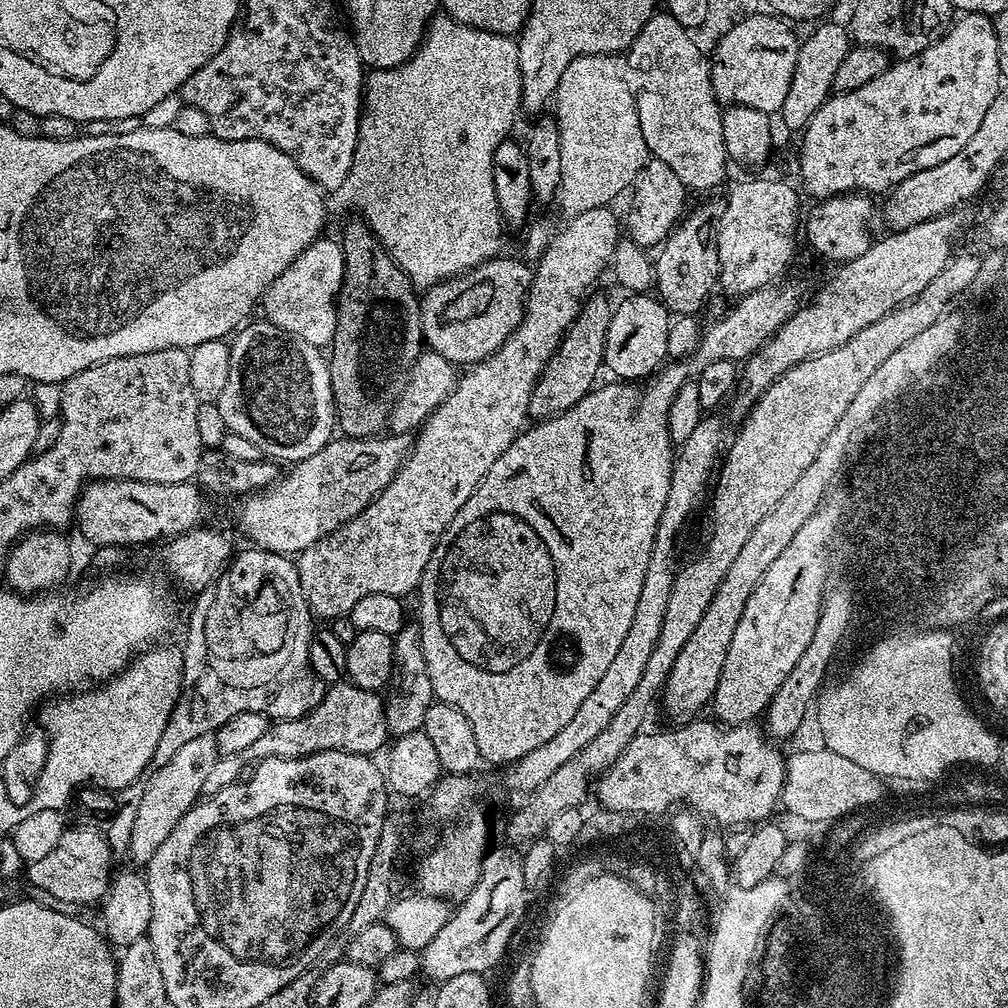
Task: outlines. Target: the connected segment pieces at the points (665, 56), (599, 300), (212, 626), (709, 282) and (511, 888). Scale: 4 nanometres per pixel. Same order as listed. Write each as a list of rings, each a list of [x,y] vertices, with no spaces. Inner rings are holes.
[[[657,11],[642,26],[637,38],[628,48],[623,69],[624,77],[632,86],[642,138],[646,141],[649,153],[670,166],[685,189],[692,191],[716,187],[724,178],[728,159],[722,138],[722,106],[714,94],[710,78],[711,63],[691,36],[691,31],[667,11]]]
[[[595,296],[585,301],[560,340],[556,353],[540,372],[538,382],[530,394],[528,407],[528,415],[533,421],[548,420],[551,416],[570,410],[570,406],[582,402],[582,398],[586,398],[586,394],[592,391],[597,383],[596,375],[604,368],[606,334],[610,330],[613,309],[604,297]]]
[[[248,546],[245,552],[237,551],[232,559],[229,560],[227,568],[220,573],[220,576],[212,583],[207,584],[201,592],[195,593],[193,600],[196,601],[193,602],[192,613],[188,616],[188,633],[184,636],[184,644],[182,643],[184,682],[180,689],[178,702],[170,714],[170,722],[166,722],[166,730],[162,730],[162,738],[158,738],[158,747],[154,750],[152,764],[156,768],[166,766],[166,762],[170,762],[170,758],[174,758],[174,753],[180,747],[186,746],[186,742],[191,742],[191,740],[199,736],[215,733],[217,728],[221,728],[226,722],[230,722],[230,718],[234,718],[234,714],[246,714],[246,710],[254,710],[255,712],[263,712],[272,722],[302,718],[307,712],[314,710],[314,706],[318,706],[318,702],[322,702],[326,691],[324,681],[316,677],[314,670],[310,666],[310,642],[314,631],[314,625],[312,625],[314,617],[312,611],[308,609],[306,598],[302,594],[302,586],[300,585],[296,565],[289,557],[277,552],[267,552],[264,548]]]
[[[719,198],[706,201],[697,212],[689,211],[673,228],[667,240],[659,245],[655,253],[657,256],[654,256],[654,288],[658,293],[658,299],[664,303],[669,313],[681,312],[686,315],[699,313],[699,308],[708,300],[708,291],[712,287],[717,287],[720,266],[714,222],[722,215],[724,206],[725,201]]]
[[[493,847],[485,853],[478,882],[459,901],[446,926],[420,952],[423,975],[435,982],[454,978],[454,974],[488,974],[496,963],[505,959],[505,952],[514,940],[512,935],[525,923],[530,912],[530,893],[522,872],[524,858],[515,847],[504,847],[508,848]]]

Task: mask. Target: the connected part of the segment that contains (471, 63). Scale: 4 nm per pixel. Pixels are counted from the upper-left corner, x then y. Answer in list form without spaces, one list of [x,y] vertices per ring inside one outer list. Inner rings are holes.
[[[437,14],[428,22],[424,39],[416,47],[416,52],[399,68],[377,68],[367,73],[362,89],[362,100],[366,111],[360,118],[358,142],[354,150],[354,162],[350,166],[350,174],[346,174],[346,182],[342,189],[342,197],[352,208],[364,212],[362,219],[368,229],[380,240],[383,248],[396,259],[408,279],[417,289],[433,288],[439,280],[449,280],[451,276],[461,276],[468,269],[478,266],[484,260],[495,260],[501,255],[500,228],[502,221],[493,180],[494,151],[502,141],[509,139],[511,128],[520,114],[521,71],[518,70],[518,50],[513,37],[496,35],[481,28],[466,26],[452,19],[447,14]]]

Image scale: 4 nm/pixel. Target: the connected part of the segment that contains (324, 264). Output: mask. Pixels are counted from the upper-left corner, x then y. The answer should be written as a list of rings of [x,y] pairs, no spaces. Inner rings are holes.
[[[327,238],[315,240],[274,282],[262,297],[263,319],[286,334],[324,350],[331,345],[336,329],[336,301],[344,281],[344,249]]]

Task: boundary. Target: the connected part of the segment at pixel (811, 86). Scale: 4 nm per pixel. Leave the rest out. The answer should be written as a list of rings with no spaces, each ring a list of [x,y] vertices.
[[[820,22],[808,37],[800,40],[798,50],[798,62],[794,62],[794,78],[790,78],[790,90],[786,93],[786,98],[782,101],[778,113],[778,120],[788,128],[796,130],[804,129],[818,114],[818,110],[823,106],[828,97],[833,95],[834,73],[838,70],[838,65],[842,63],[842,58],[846,58],[850,47],[850,32],[847,27],[840,24],[824,24]]]

